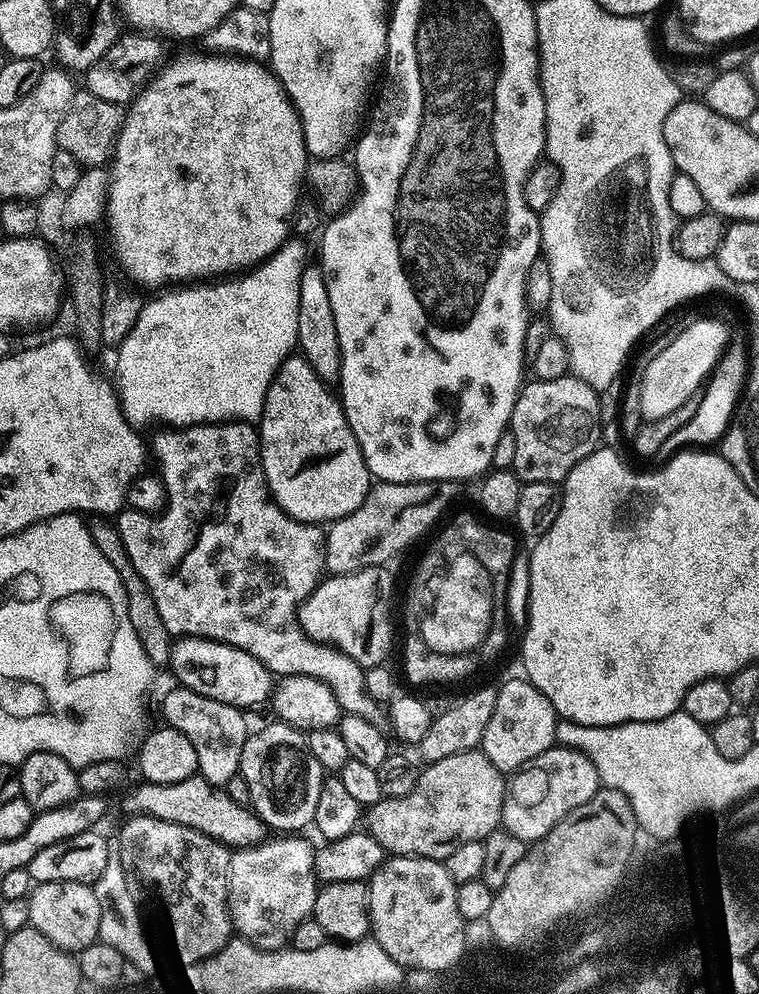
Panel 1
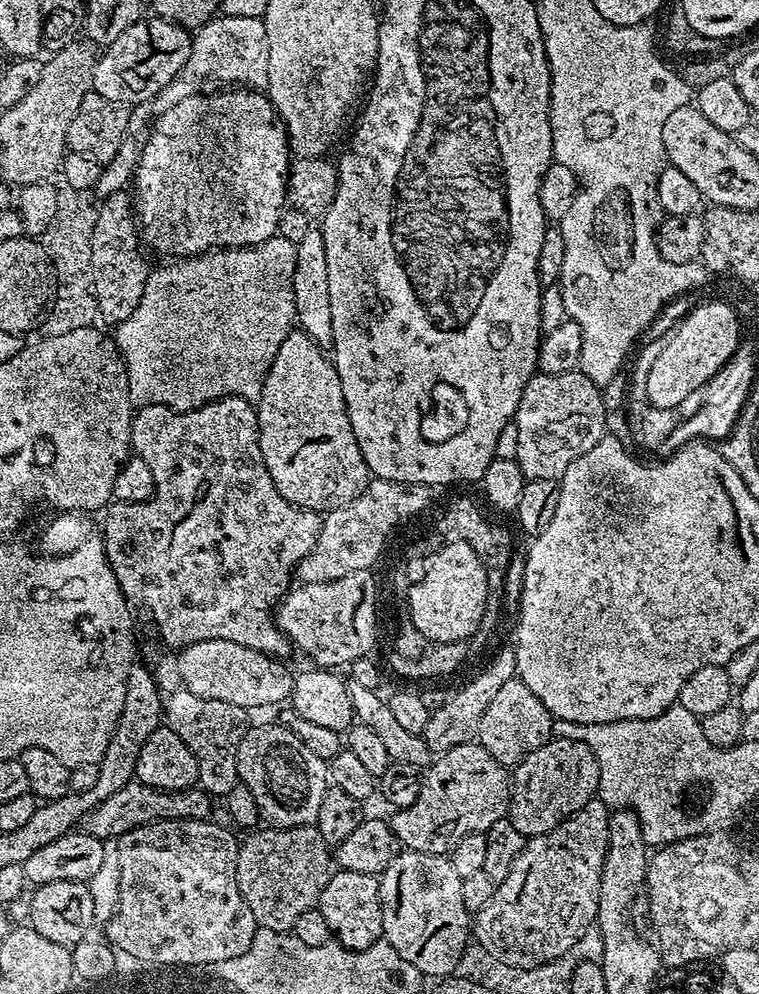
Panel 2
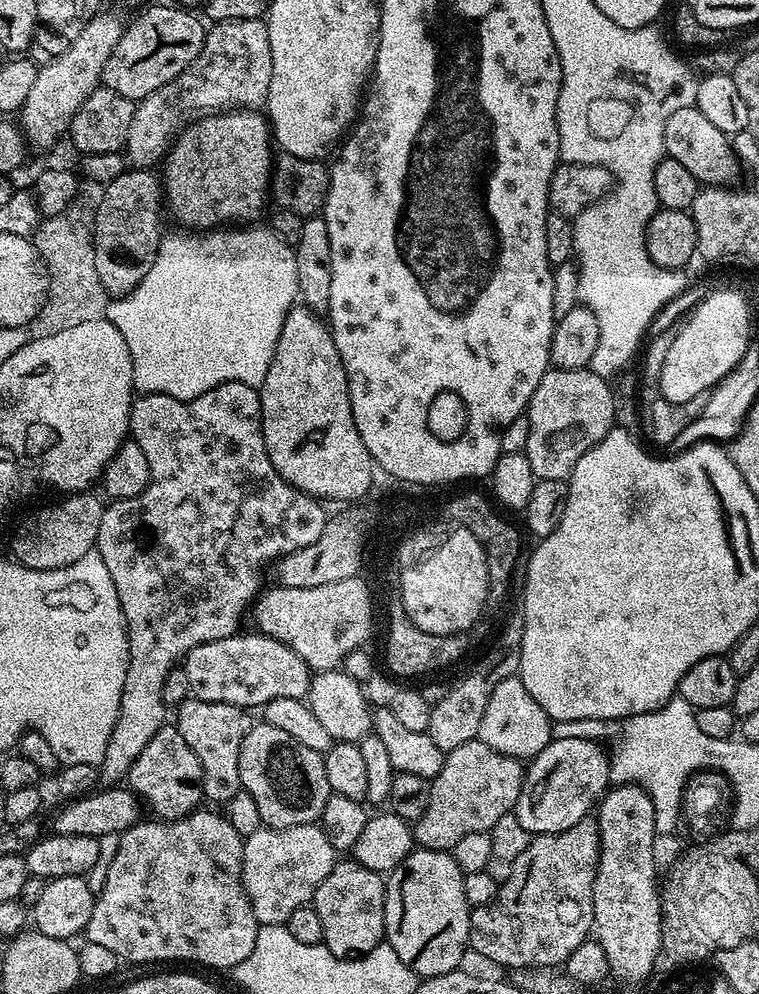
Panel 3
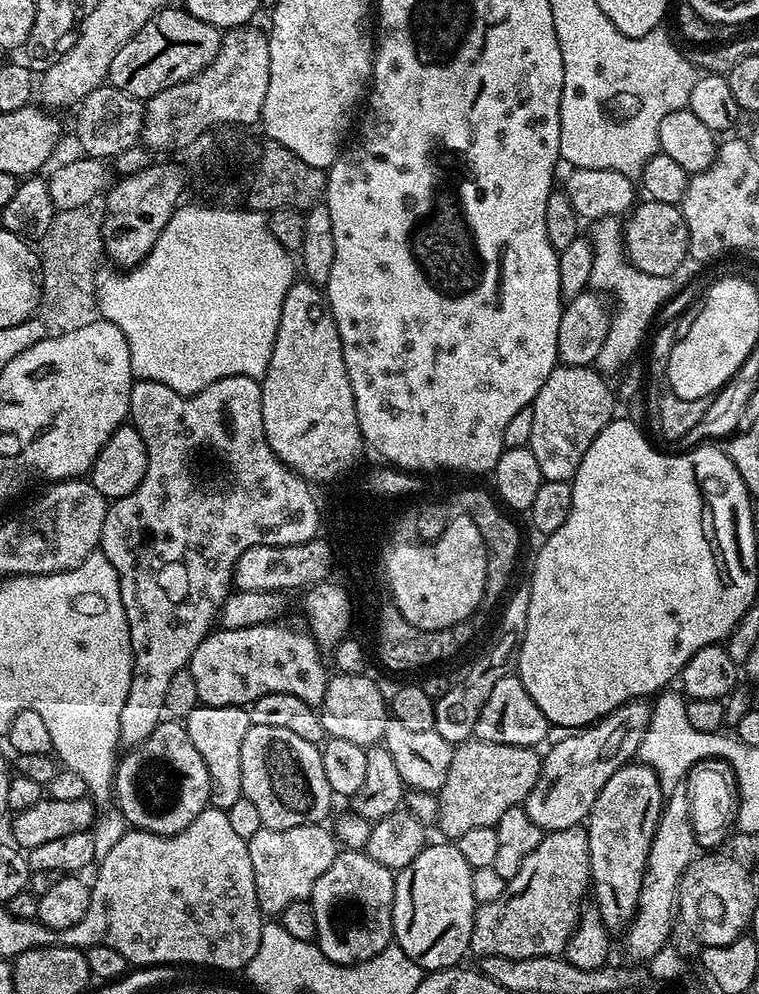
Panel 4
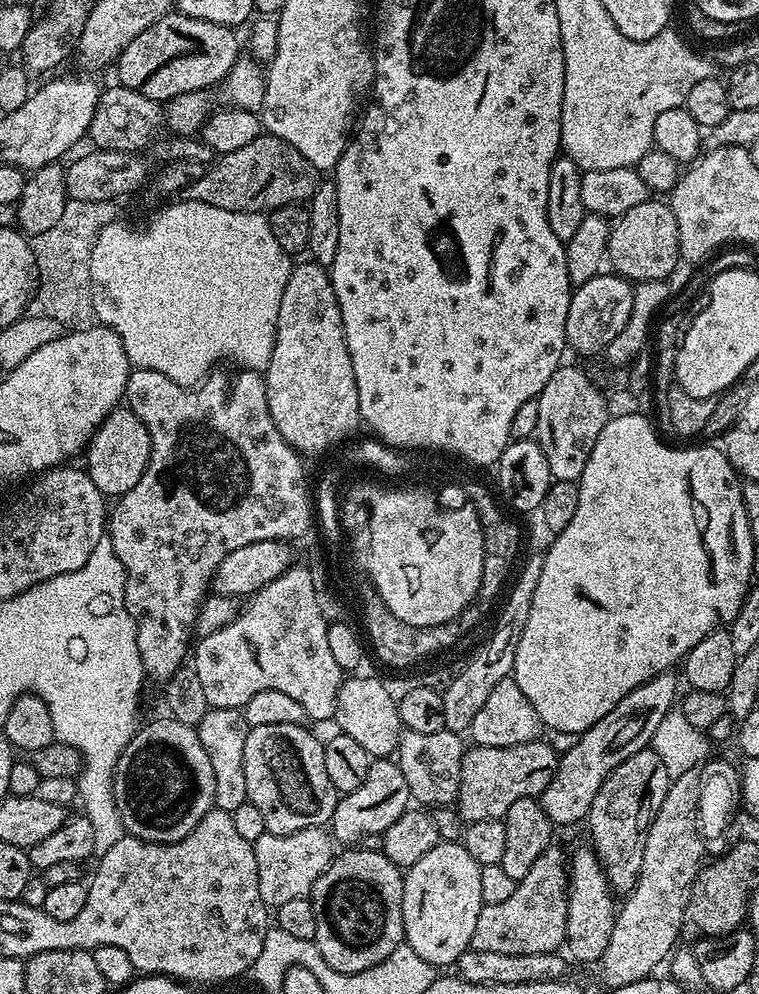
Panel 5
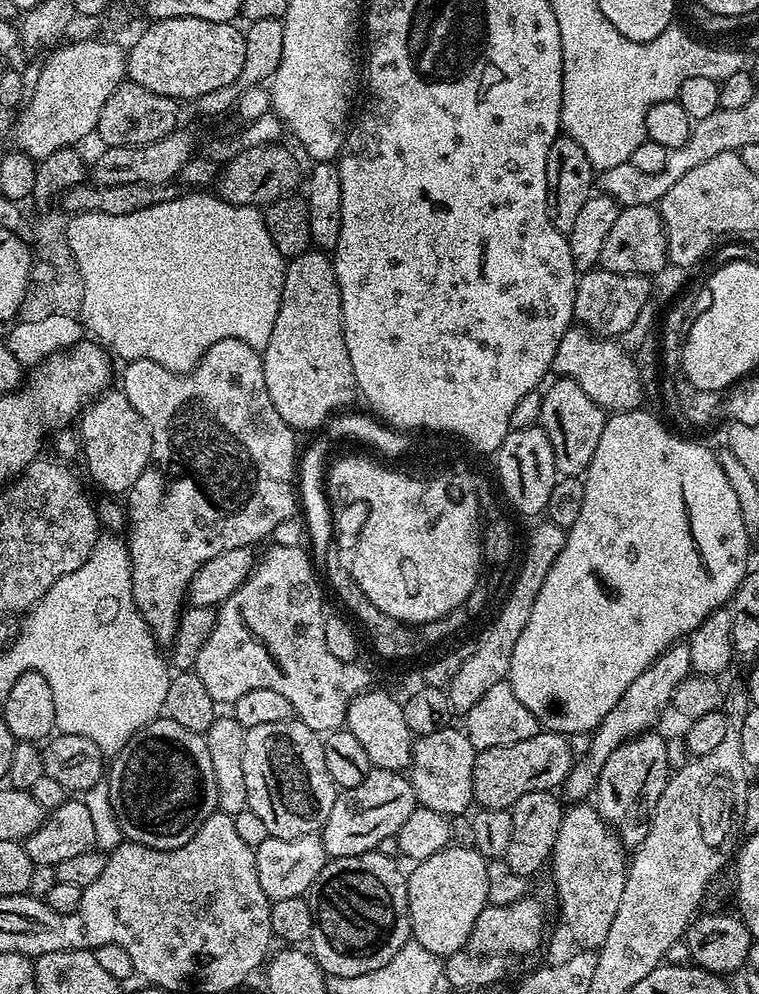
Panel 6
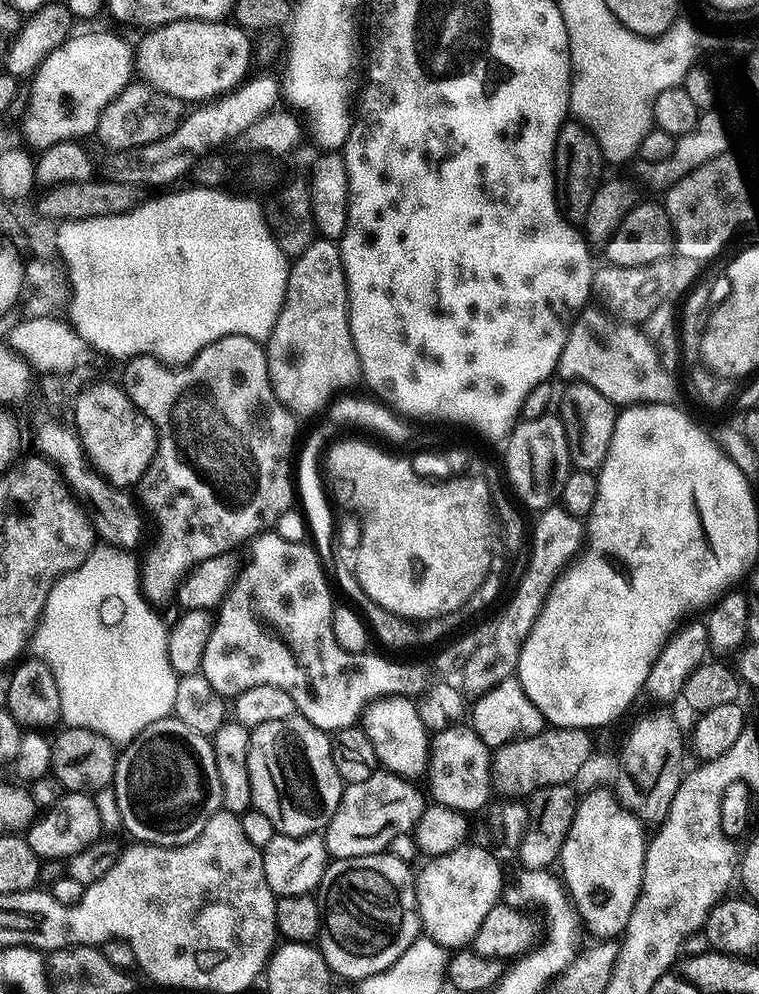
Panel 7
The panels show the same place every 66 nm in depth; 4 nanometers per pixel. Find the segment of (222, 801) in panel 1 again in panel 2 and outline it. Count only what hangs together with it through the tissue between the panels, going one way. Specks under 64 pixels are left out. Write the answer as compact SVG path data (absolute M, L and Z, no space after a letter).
M139 782L122 786L106 798L84 819L83 831L105 842L115 841L122 834L134 830L143 824L152 824L155 820L207 820L213 801L207 792L199 786L185 788L182 792L163 792Z

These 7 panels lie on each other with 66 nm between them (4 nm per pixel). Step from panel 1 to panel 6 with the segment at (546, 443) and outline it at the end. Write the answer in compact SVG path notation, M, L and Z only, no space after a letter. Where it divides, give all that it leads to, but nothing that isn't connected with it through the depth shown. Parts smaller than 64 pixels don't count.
M560 378L555 382L557 384L552 389L544 392L544 405L540 418L543 427L554 433L554 440L558 445L558 464L563 475L580 476L587 473L590 462L599 448L606 412L573 380Z

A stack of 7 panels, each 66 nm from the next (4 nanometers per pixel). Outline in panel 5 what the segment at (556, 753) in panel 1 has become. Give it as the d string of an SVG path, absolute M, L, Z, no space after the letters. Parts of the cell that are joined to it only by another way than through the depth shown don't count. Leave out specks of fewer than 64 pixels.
M669 670L650 678L645 684L639 684L634 690L630 690L630 694L626 694L626 698L622 698L622 702L618 702L618 706L614 706L614 710L610 710L610 714L606 714L585 732L579 733L578 738L573 739L576 741L565 752L562 752L550 786L546 786L546 790L538 797L542 810L546 810L553 825L576 824L579 820L581 823L587 817L590 806L594 806L594 798L598 794L602 782L606 782L608 775L622 762L626 762L626 758L638 754L642 749L651 745L658 726L662 726L662 718L666 718L668 713L673 711L675 704L672 703L675 700L677 703L678 692L676 696L675 675L677 676L675 671Z

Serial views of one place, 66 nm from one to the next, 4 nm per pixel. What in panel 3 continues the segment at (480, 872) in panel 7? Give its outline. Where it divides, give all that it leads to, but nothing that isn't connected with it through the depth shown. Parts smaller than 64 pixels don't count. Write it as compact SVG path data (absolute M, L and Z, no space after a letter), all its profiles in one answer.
M417 847L384 881L384 934L386 943L410 966L417 977L427 978L455 972L460 959L469 947L470 906L466 902L464 871L454 862L451 851L439 852L433 848Z

